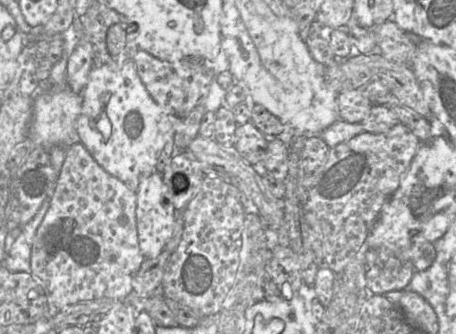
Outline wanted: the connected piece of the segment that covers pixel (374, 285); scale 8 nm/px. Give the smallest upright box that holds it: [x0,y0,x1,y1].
[367,263,415,295]

